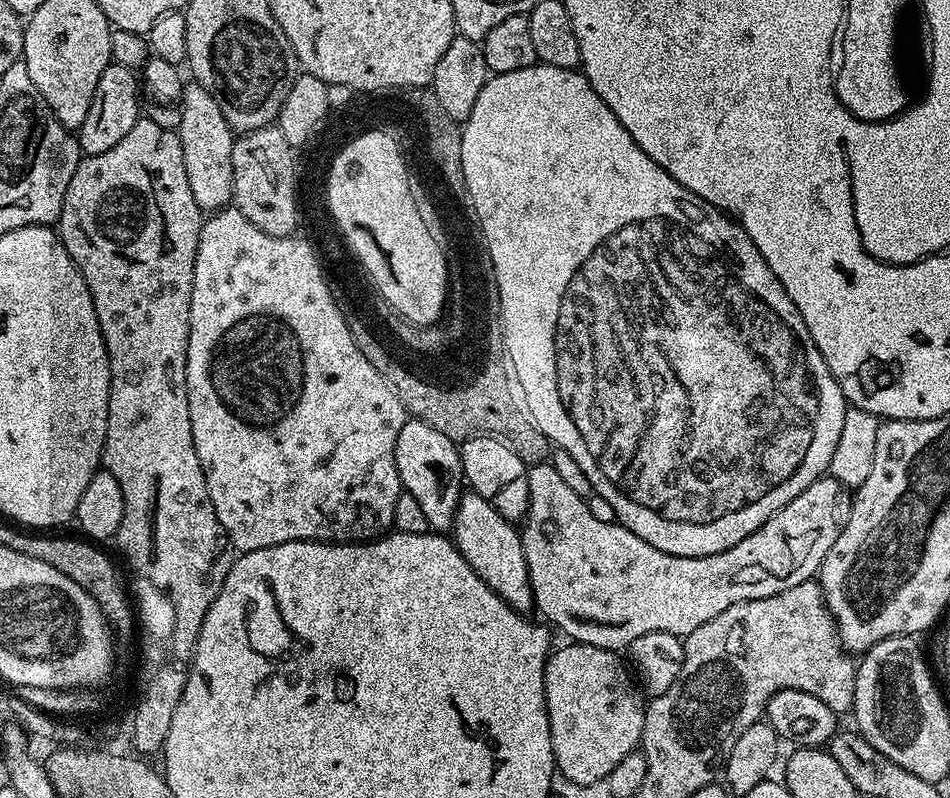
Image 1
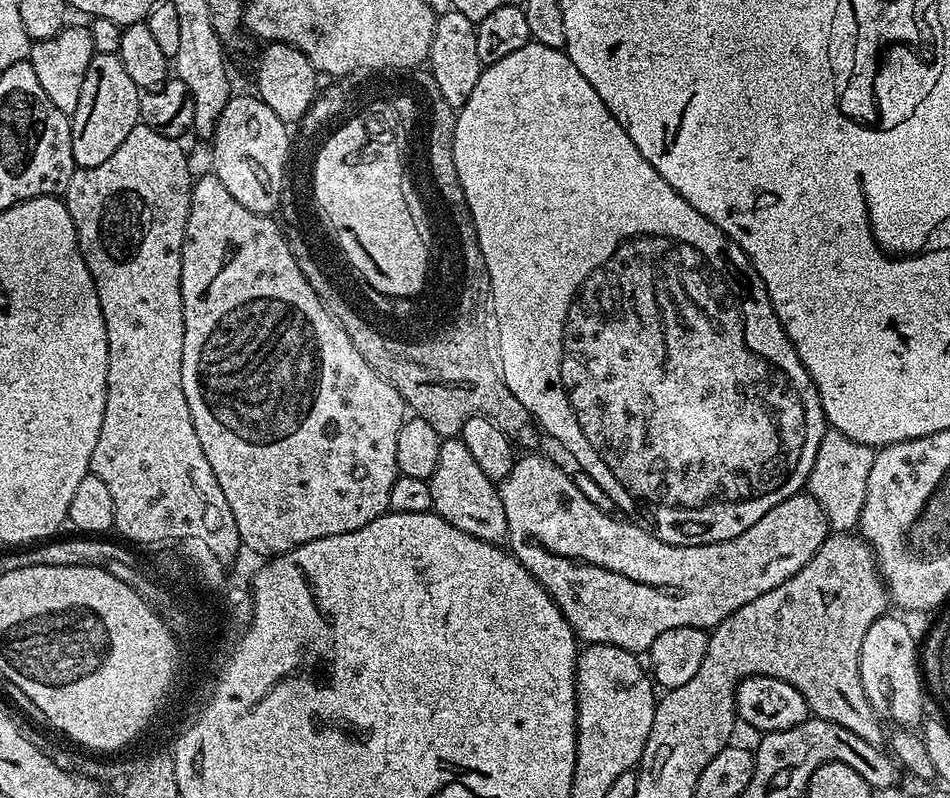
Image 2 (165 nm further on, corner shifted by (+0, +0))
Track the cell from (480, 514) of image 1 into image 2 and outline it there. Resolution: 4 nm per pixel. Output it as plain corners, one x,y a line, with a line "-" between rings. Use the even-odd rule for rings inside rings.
448,438
441,443
438,466
434,466
434,474
427,482
432,511
446,518
450,526
458,526
458,530
466,530
466,534
482,542
503,545
507,541
506,509
502,507
500,489
489,476
482,474
478,462
474,462
470,450
466,450
459,438

